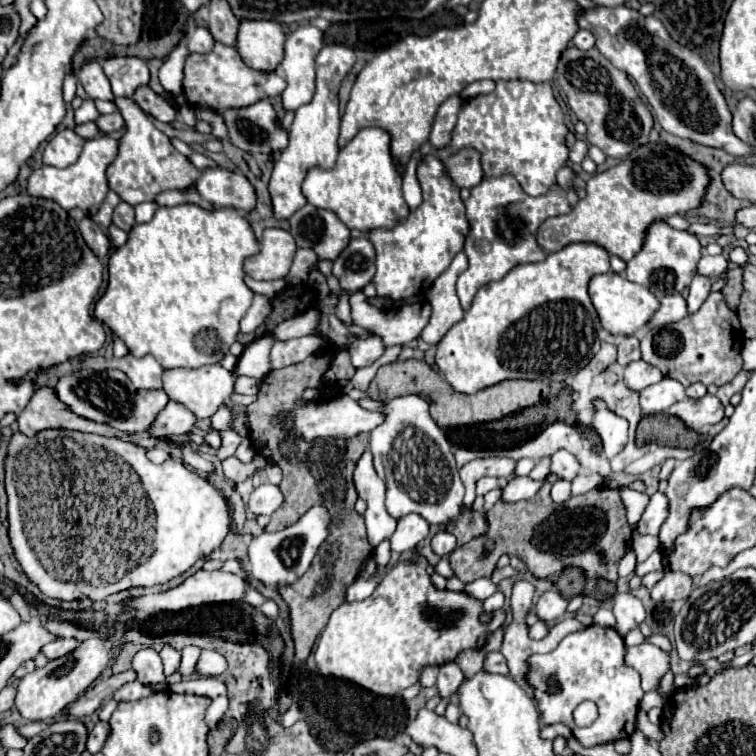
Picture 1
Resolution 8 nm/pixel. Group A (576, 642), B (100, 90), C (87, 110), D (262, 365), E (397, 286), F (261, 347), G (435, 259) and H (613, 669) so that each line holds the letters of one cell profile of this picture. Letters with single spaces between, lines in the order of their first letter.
A H
B
C
D F
E G

